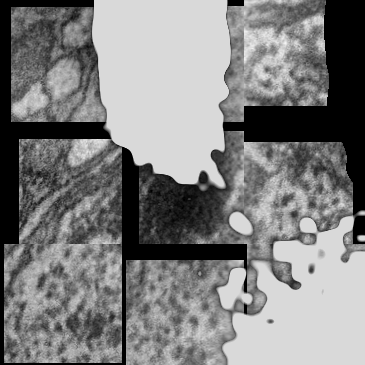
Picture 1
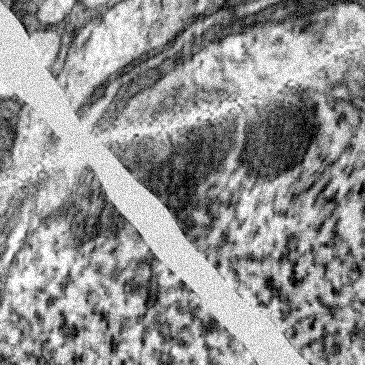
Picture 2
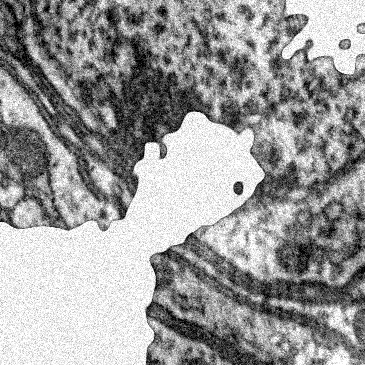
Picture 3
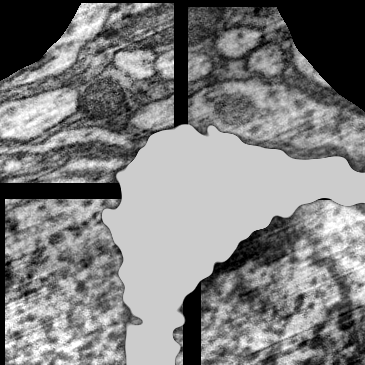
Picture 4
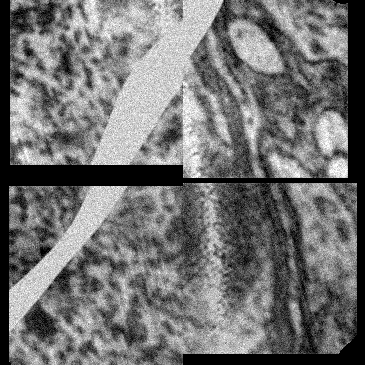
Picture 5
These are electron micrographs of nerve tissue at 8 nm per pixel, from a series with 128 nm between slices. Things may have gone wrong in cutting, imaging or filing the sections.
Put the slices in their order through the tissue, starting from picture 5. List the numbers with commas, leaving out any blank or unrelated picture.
5, 4, 1, 2, 3

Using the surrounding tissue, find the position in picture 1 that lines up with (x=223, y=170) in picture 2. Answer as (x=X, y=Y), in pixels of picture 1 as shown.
(x=210, y=230)

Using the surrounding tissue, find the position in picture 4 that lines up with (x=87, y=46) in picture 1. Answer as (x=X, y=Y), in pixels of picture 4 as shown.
(x=208, y=63)

